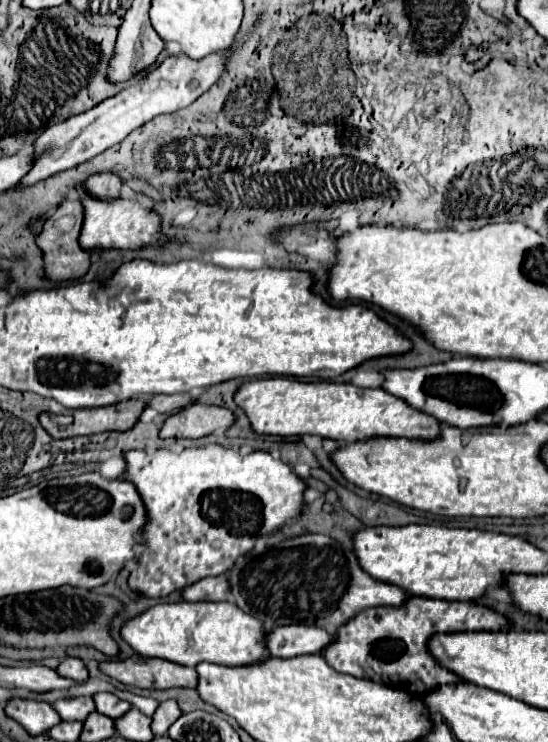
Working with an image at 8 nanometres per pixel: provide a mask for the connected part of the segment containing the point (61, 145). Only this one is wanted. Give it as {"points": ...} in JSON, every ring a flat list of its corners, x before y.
{"points":[[233,46,213,52,207,58,193,60,185,54,169,56,165,58,155,70,151,70,145,78,139,78,135,84,119,90,115,96,105,98,91,110,71,116,59,124,49,126,43,130,43,134,37,136,33,144,33,164,31,170,15,184,17,190,33,186,35,182,41,182,45,178,51,178,57,172,71,170,83,162,89,162,103,150,119,144,129,132,143,126,151,118,159,114,177,112,189,104,193,104,203,92,207,92,227,70,227,62,233,56]]}

